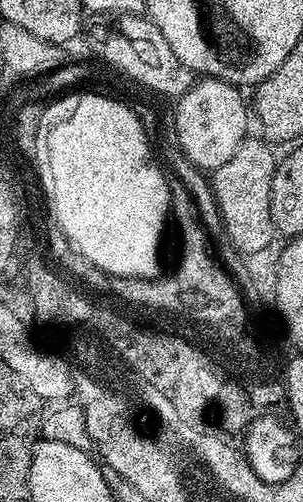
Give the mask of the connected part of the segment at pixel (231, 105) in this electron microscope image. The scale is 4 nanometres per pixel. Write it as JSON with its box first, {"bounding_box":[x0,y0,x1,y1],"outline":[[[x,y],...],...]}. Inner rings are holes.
{"bounding_box":[175,78,249,170],"outline":[[[199,78],[191,85],[184,96],[178,97],[175,104],[175,136],[179,139],[178,151],[185,156],[191,164],[200,170],[213,170],[217,166],[222,166],[224,162],[229,162],[233,158],[233,153],[241,142],[248,139],[247,116],[249,120],[249,104],[243,101],[243,96],[238,87],[224,80],[214,78]]]}

